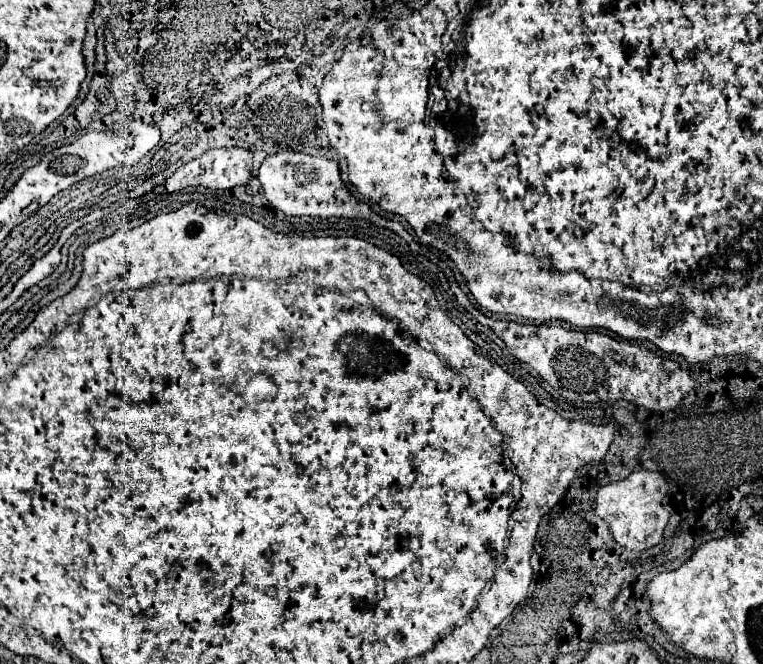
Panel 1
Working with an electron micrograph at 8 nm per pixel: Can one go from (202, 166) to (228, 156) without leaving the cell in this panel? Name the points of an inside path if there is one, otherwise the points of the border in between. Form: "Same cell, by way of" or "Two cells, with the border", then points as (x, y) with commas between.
Same cell, by way of (209, 157)

